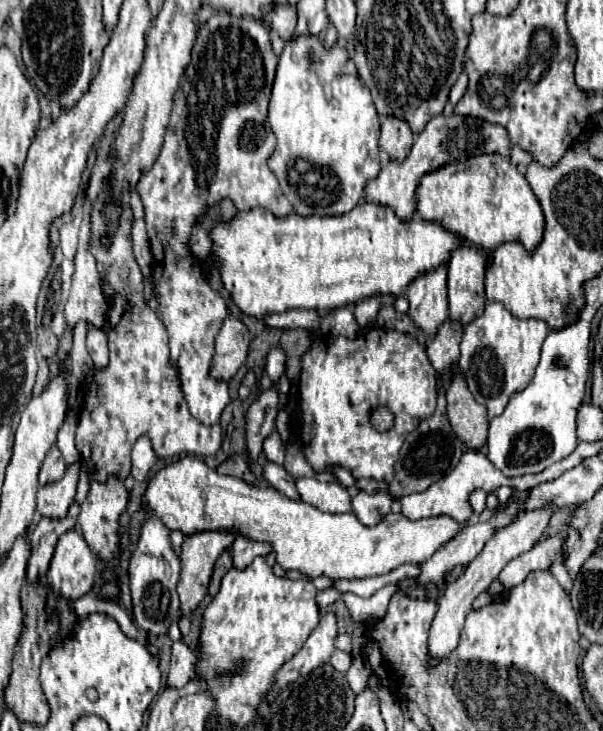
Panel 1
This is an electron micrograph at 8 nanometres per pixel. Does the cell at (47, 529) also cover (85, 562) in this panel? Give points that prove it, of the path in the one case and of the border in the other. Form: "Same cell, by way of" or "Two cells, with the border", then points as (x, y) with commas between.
Two cells, with the border (45, 580), (59, 538), (65, 532), (73, 529)

